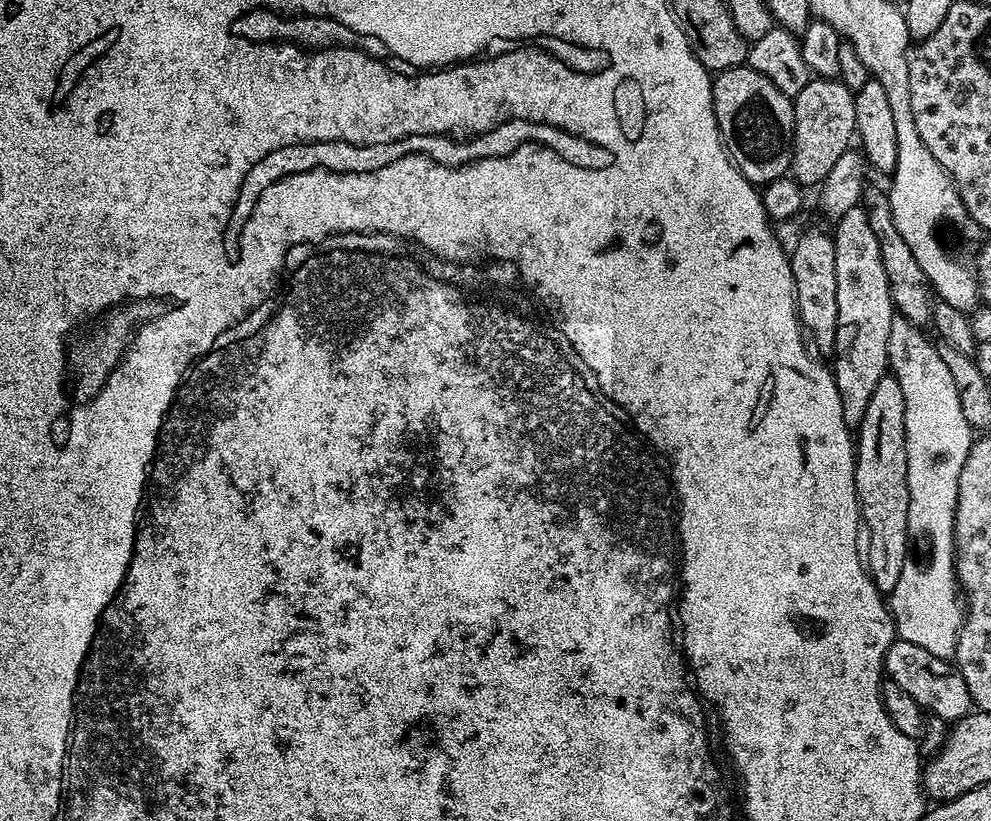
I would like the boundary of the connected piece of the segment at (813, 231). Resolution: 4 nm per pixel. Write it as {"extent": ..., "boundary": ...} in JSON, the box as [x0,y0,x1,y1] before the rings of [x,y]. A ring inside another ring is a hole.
{"extent":[790,228,838,353],"boundary":[[[808,228],[796,240],[796,245],[790,248],[792,262],[792,277],[796,287],[796,313],[800,315],[801,325],[807,335],[816,339],[816,344],[822,351],[831,353],[836,343],[836,323],[838,322],[838,274],[834,274],[834,241],[831,235],[820,228]]]}

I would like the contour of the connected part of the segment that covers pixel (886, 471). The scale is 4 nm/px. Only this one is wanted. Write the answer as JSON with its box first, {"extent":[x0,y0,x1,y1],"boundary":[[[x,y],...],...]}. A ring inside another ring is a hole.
{"extent":[854,374,910,594],"boundary":[[[885,374],[874,389],[870,406],[866,406],[866,414],[858,425],[858,435],[854,440],[856,493],[860,499],[860,518],[866,529],[866,567],[881,594],[890,594],[894,586],[898,586],[902,566],[910,560],[905,409],[902,388],[892,374]]]}

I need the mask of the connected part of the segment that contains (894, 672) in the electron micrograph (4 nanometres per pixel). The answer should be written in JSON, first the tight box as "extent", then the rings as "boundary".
{"extent":[884,638,973,722],"boundary":[[[899,638],[893,640],[890,650],[886,650],[884,670],[887,679],[896,683],[906,694],[910,694],[925,713],[947,722],[955,722],[973,711],[970,690],[966,690],[966,682],[959,670],[949,661],[930,654],[930,650],[914,646],[914,642],[906,642]]]}

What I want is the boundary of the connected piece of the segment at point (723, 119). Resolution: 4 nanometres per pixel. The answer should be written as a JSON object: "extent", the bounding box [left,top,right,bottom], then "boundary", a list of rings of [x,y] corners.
{"extent":[712,66,794,186],"boundary":[[[741,66],[715,73],[712,81],[712,101],[724,148],[736,169],[747,180],[763,186],[785,175],[792,167],[794,138],[793,97],[782,94],[770,78],[762,78],[758,70]]]}

